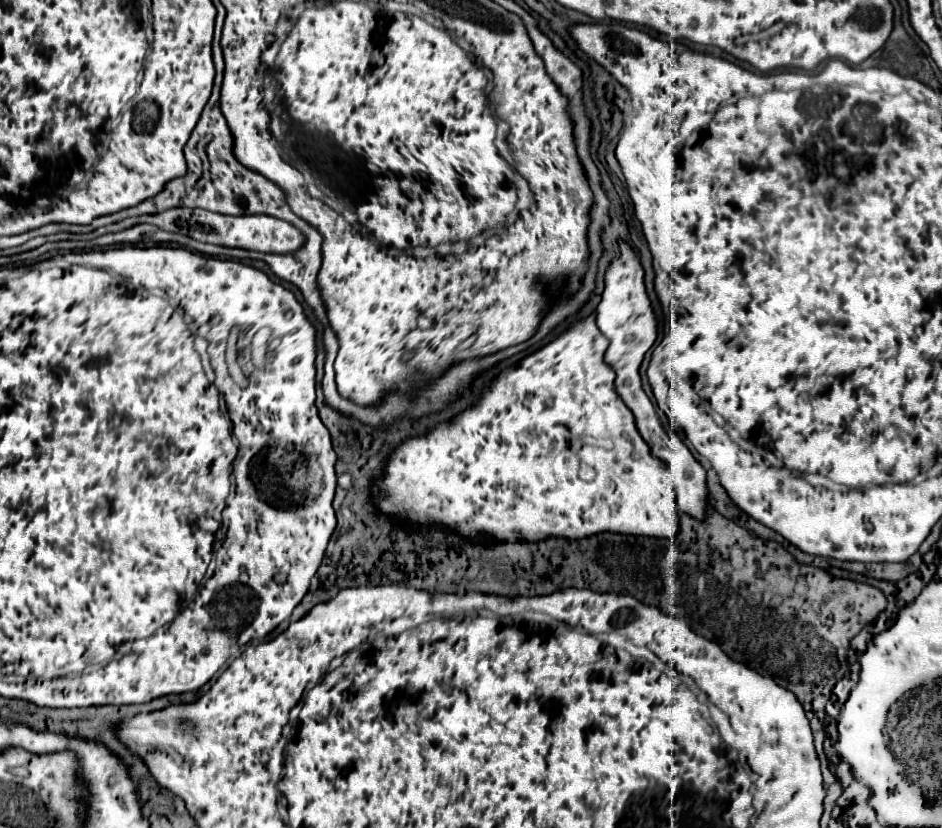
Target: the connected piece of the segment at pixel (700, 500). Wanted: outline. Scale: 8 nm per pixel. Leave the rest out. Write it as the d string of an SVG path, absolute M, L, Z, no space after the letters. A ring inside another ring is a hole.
M619 243L619 259L611 263L605 275L605 291L603 299L597 307L597 327L599 331L609 339L609 347L605 351L605 363L615 371L615 393L623 399L623 403L633 411L635 415L635 425L645 439L645 443L651 449L651 455L665 461L671 469L671 479L673 479L673 489L677 493L677 505L679 511L689 513L697 519L703 519L705 507L707 507L707 487L705 487L705 469L701 463L691 455L691 451L683 445L681 439L669 435L649 397L645 395L641 387L641 377L639 377L639 365L649 351L649 347L657 339L657 325L655 325L655 315L651 309L651 301L645 293L645 283L643 283L643 267L639 263L637 253L627 245Z

